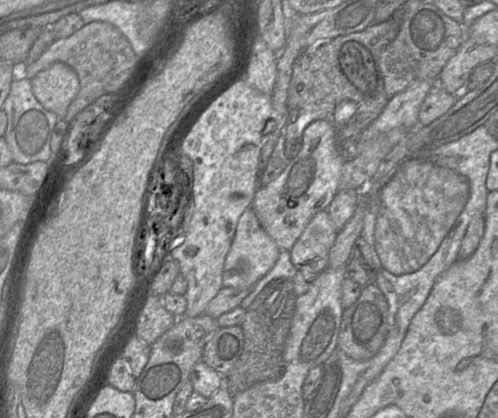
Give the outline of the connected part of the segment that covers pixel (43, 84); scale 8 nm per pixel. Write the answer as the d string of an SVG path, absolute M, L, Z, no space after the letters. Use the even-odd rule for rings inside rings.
M54 62L31 79L32 91L41 105L64 118L80 90L77 73L63 62Z

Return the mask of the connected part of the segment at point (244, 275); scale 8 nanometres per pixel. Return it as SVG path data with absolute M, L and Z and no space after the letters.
M247 208L238 220L230 250L225 258L222 272L223 287L252 287L273 268L279 255L279 247L261 226L253 208Z

